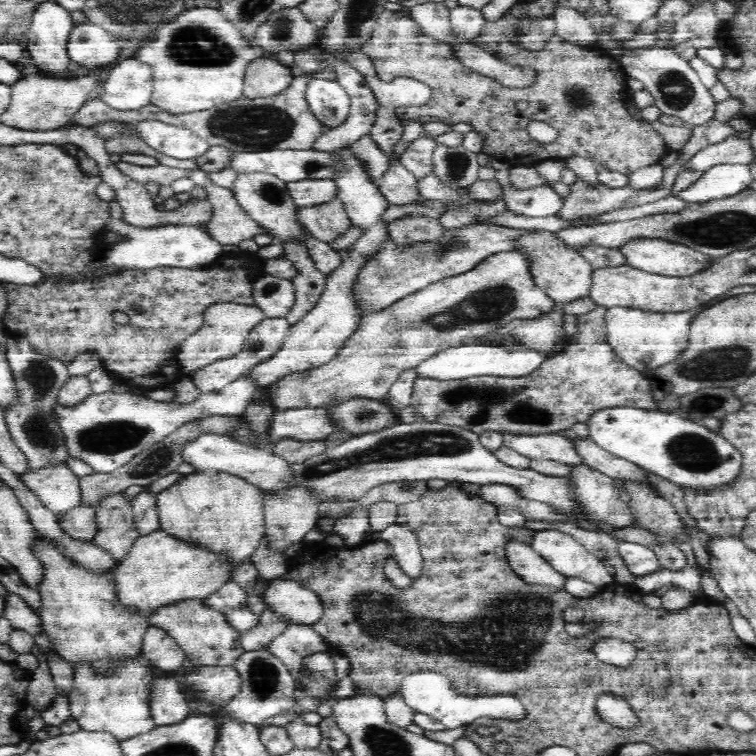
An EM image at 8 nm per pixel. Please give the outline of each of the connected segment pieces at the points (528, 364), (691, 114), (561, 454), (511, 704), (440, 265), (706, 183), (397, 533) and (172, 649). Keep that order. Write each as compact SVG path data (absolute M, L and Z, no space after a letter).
M470 344L458 346L453 349L444 350L442 353L434 354L427 358L422 364L414 369L416 380L424 378L426 380L434 379L435 381L449 381L472 376L484 376L492 374L494 376L518 377L530 374L532 370L536 370L541 362L546 358L562 351L564 346L556 346L556 350L552 354L539 354L534 350L506 350L502 348L493 348L484 344Z
M647 47L626 49L626 54L621 57L620 64L626 74L641 80L646 85L646 91L654 97L655 105L662 110L663 114L678 116L688 125L700 124L706 122L708 118L716 115L715 107L717 100L711 93L711 90L702 84L698 73L690 65L690 60L684 59L684 56L678 54L674 47Z
M561 433L503 434L503 446L531 459L550 459L580 465L580 457Z
M431 670L412 672L402 680L399 690L410 708L434 717L445 729L463 727L483 717L502 722L522 722L528 716L528 710L520 698L514 698L510 694L457 696L450 689L450 682Z
M488 224L443 228L434 239L406 240L402 243L387 234L384 243L380 240L378 251L362 255L363 262L360 263L358 275L352 279L351 286L347 289L354 301L355 316L362 318L380 312L399 300L426 289L426 286L431 286L434 282L473 270L487 256L511 251L512 239L522 234L522 230Z
M714 164L688 188L673 195L686 203L709 202L744 190L752 180L749 164Z
M396 523L388 525L383 530L373 530L371 526L363 535L366 541L387 541L392 545L392 558L398 563L398 568L406 574L410 580L418 580L422 576L424 557L421 555L418 541L414 533L406 526L398 526Z
M152 625L145 632L141 654L149 662L152 662L154 666L158 666L162 672L167 674L178 673L178 668L182 666L182 662L187 658L186 653L182 650L181 644L175 638L172 638L167 630Z

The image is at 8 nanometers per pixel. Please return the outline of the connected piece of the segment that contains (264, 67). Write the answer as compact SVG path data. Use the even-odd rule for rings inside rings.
M261 56L249 66L248 73L245 76L244 97L248 98L266 98L273 97L276 94L284 93L290 85L293 84L295 76L293 70L288 65L278 62L277 58Z

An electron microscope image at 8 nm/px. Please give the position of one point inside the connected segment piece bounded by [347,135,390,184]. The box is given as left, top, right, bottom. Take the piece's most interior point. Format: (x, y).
(373, 161)

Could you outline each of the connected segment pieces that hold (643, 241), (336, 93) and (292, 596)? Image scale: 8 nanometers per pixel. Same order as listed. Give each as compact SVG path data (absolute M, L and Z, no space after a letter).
M634 236L617 247L633 268L662 275L692 275L711 262L710 256L674 240Z
M310 78L304 90L310 112L325 129L340 126L351 109L350 95L336 81Z
M274 581L263 600L278 621L308 625L322 616L322 603L310 590L292 581Z

